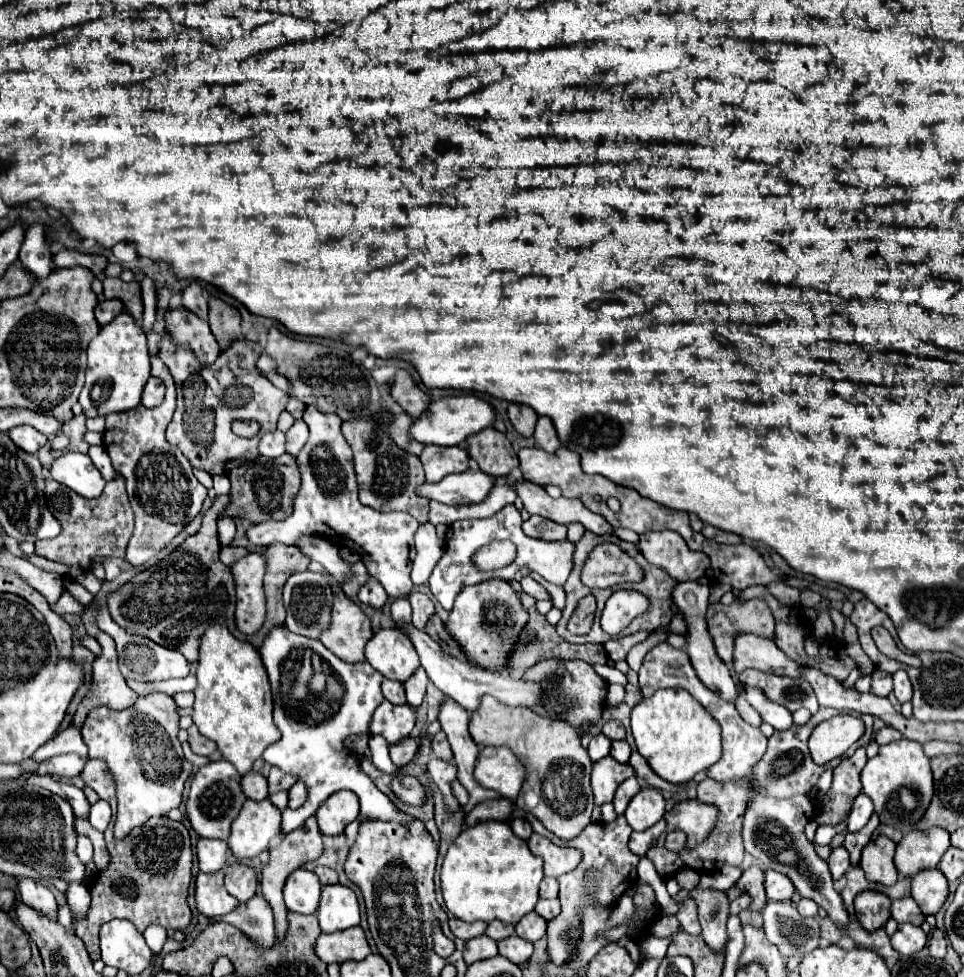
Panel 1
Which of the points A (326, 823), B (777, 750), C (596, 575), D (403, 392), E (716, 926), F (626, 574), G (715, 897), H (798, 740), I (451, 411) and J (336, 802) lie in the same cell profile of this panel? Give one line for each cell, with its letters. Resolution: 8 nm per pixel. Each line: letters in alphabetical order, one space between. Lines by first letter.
A J
B H
C F
D
E G
I

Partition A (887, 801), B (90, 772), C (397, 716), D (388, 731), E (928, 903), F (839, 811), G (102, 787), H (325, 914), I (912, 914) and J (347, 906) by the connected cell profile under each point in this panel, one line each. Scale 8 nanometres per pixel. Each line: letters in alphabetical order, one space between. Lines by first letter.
A
B G
C D
E
F
H J
I

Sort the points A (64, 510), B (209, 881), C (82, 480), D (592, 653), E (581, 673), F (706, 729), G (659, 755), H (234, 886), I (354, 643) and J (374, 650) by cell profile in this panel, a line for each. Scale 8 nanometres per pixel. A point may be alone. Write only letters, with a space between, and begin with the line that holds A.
A
B
C
D
E
F G
H
I
J

